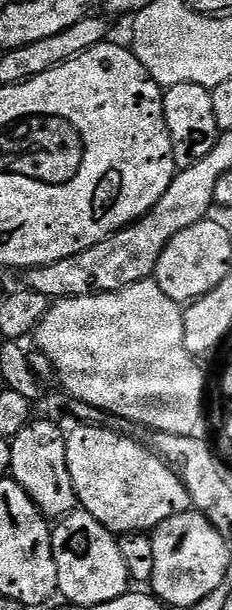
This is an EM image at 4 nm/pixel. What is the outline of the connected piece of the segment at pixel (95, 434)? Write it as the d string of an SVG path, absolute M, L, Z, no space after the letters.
M78 423L73 426L74 430L69 430L66 433L66 458L68 459L68 471L72 475L72 487L76 491L78 496L78 505L85 509L87 513L92 515L92 519L96 519L101 523L105 529L110 530L115 535L121 535L123 533L145 533L147 531L153 531L158 528L159 525L163 525L165 521L170 521L174 517L179 517L182 513L191 512L192 506L190 503L190 496L188 491L184 487L181 477L178 476L175 470L171 469L153 449L142 445L138 441L133 441L130 437L125 437L122 433L117 433L117 428L107 427L105 425L88 425L85 423Z

